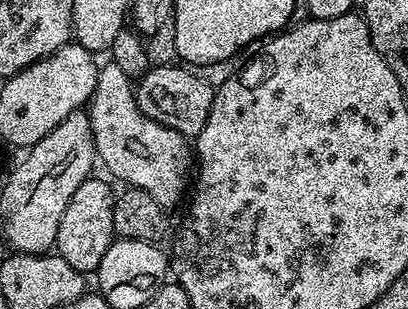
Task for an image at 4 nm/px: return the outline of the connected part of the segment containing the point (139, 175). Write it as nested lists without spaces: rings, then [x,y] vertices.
[[[106,62],[99,67],[88,115],[97,159],[101,167],[103,164],[116,179],[123,180],[123,185],[152,194],[163,210],[170,210],[182,195],[187,195],[186,171],[192,168],[191,141],[142,113],[131,77],[122,73],[120,66]]]

